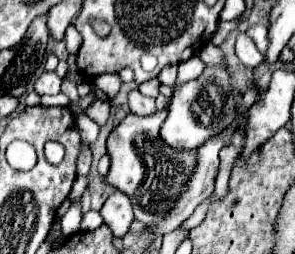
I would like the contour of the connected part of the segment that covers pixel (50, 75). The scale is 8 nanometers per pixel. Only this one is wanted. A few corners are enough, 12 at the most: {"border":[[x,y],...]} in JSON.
{"border":[[43,72],[35,82],[35,92],[59,94],[61,78],[55,72]]}

